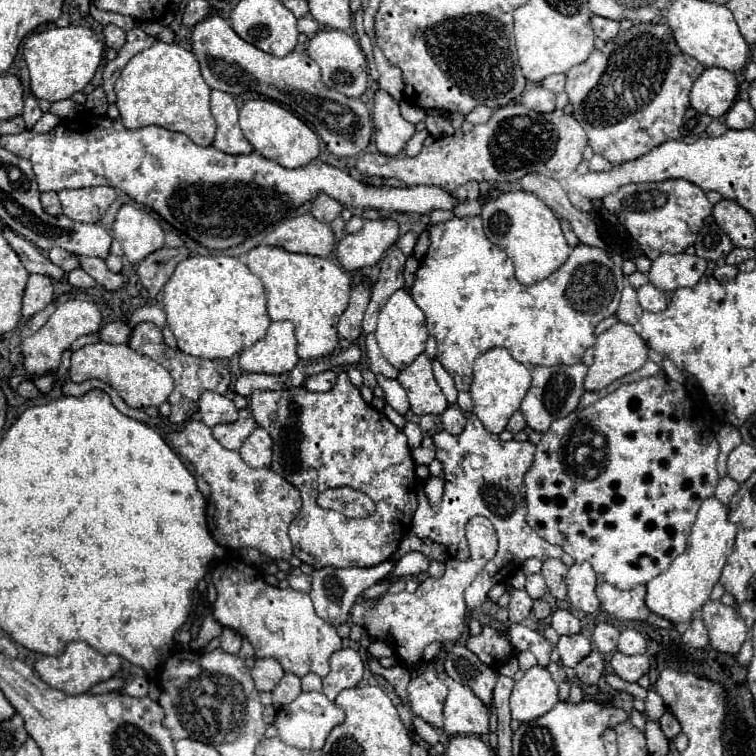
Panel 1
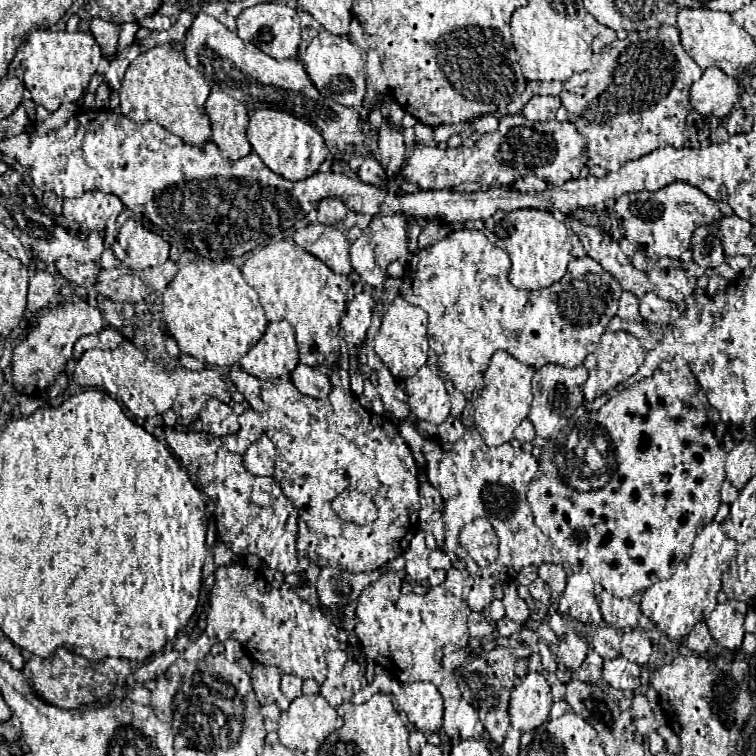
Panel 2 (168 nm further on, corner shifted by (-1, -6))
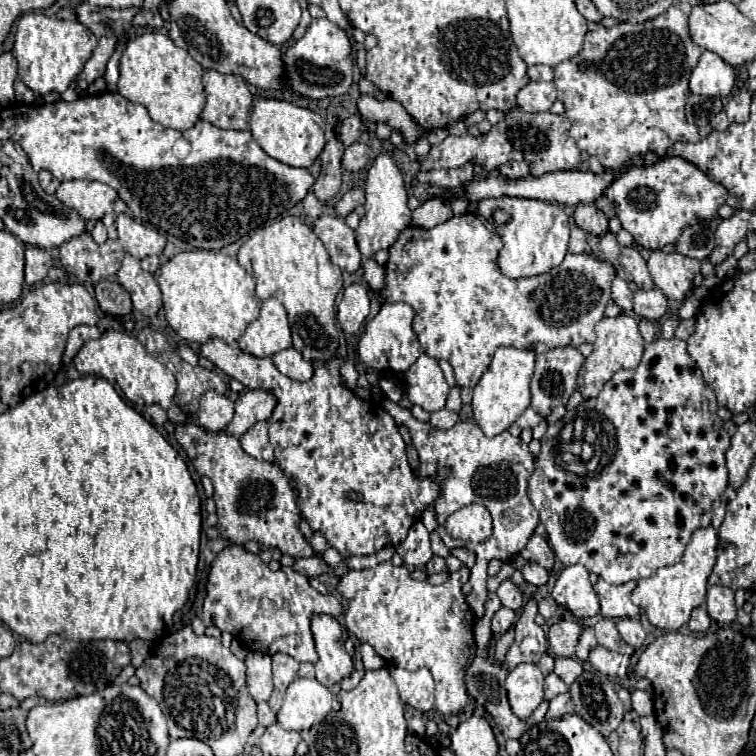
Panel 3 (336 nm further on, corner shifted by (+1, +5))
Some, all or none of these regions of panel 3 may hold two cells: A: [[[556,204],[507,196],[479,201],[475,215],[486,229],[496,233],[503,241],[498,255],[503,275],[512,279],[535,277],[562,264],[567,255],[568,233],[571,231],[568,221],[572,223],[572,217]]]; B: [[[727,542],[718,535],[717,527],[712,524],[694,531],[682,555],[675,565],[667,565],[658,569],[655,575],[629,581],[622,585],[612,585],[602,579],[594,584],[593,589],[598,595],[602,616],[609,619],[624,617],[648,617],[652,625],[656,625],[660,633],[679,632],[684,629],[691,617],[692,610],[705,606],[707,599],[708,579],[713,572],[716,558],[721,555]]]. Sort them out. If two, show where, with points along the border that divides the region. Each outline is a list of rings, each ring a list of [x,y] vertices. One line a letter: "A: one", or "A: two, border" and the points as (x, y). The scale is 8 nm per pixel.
A: one
B: two, border (637, 581), (631, 591), (630, 600), (643, 616)

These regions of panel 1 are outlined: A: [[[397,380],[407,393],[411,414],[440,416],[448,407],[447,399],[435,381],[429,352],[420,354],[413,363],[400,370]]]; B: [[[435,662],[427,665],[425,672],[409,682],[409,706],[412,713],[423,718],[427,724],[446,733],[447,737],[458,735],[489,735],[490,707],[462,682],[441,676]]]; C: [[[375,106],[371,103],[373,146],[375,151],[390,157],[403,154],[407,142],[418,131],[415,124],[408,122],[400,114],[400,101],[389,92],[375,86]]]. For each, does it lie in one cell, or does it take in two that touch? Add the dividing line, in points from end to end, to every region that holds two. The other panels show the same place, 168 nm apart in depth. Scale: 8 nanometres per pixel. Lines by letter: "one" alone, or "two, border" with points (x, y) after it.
A: one
B: two, border (444, 678), (443, 683), (446, 686), (447, 695), (442, 709), (443, 725), (441, 730)
C: one

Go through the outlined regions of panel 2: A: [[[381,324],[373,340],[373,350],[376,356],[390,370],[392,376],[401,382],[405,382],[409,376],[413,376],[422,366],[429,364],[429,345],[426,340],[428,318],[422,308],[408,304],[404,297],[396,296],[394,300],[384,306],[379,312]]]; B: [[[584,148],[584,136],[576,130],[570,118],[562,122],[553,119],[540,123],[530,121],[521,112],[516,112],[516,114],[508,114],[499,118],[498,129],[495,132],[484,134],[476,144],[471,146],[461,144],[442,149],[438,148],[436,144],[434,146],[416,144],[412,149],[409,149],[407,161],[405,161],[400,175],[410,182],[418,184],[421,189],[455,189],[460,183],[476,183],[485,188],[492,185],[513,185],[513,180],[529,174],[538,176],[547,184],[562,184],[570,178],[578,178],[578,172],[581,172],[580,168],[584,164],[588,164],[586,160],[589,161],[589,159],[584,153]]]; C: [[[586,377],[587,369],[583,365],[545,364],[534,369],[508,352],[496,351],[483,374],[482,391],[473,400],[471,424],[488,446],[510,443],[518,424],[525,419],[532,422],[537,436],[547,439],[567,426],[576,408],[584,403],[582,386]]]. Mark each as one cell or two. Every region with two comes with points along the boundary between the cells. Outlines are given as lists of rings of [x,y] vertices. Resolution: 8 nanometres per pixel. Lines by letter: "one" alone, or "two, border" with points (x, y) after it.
A: one
B: one
C: two, border (535, 369), (531, 384), (532, 403), (529, 407), (527, 418)

